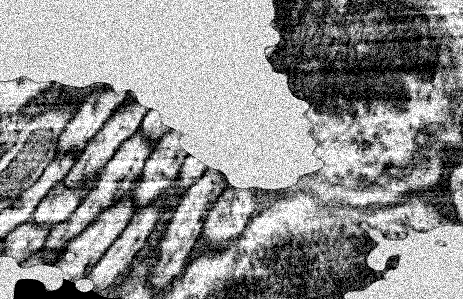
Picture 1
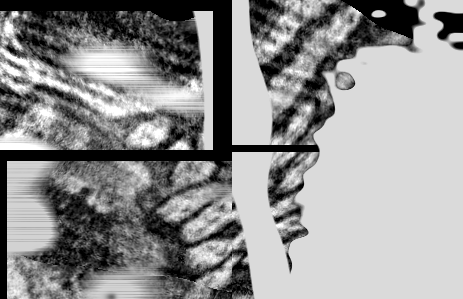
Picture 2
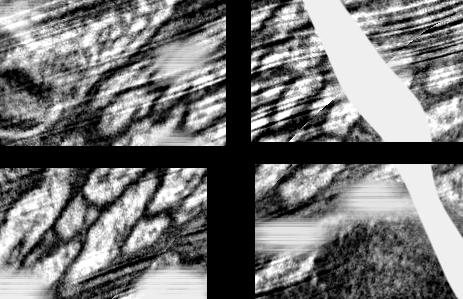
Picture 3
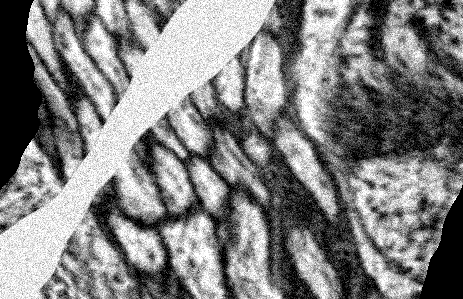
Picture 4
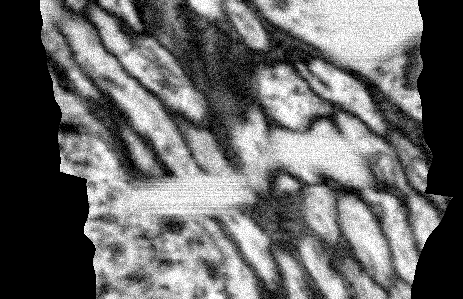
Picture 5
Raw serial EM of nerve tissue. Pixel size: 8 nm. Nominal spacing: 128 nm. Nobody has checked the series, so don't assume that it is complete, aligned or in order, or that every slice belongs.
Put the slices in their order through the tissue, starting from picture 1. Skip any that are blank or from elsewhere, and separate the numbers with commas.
1, 2, 3, 4, 5

